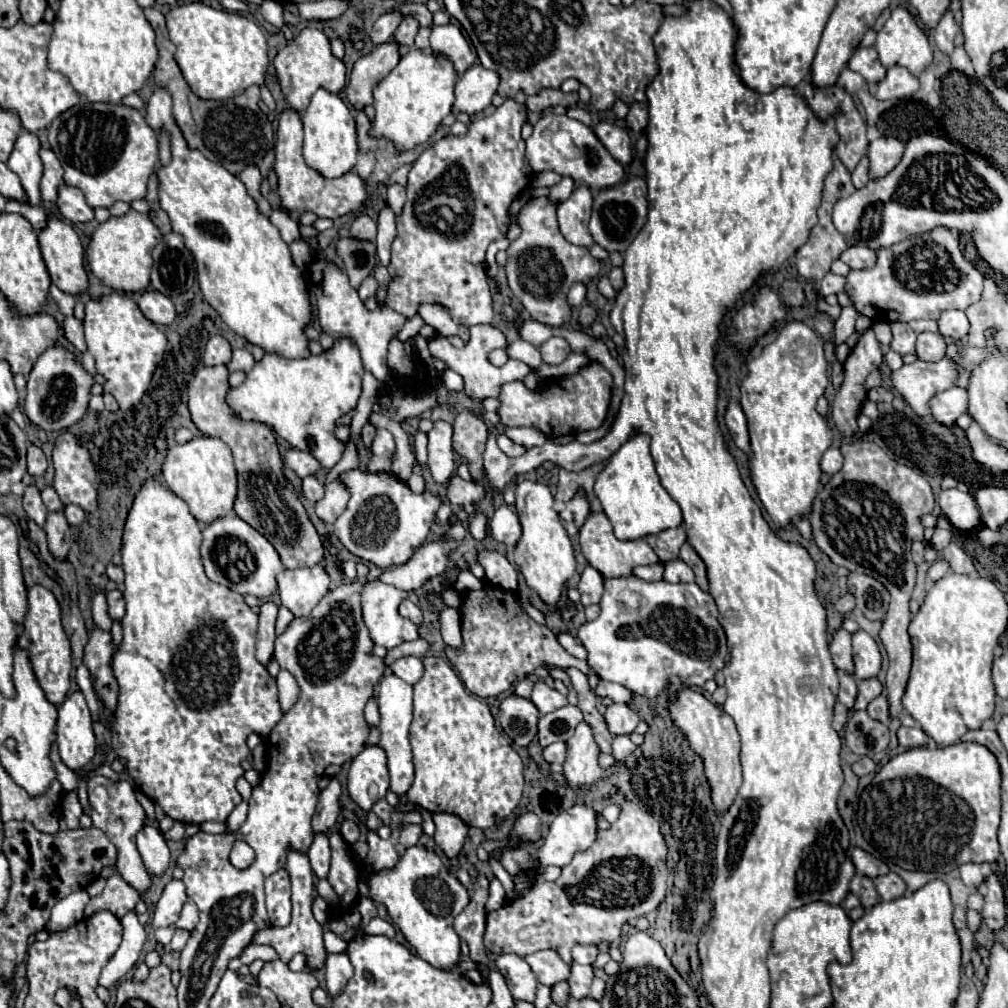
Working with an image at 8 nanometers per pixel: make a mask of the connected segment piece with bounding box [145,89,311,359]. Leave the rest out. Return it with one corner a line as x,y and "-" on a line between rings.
157,89
151,95
145,107
145,121
155,133
165,129
171,139
171,161
169,165
161,165
155,171
159,181
159,203
161,209
167,211
173,231
183,235
185,247
195,257
197,279
203,297
221,315
229,329
245,337
249,343
255,343
267,353
277,353
281,357
307,357
307,337
303,335
303,327
311,319
307,275
295,267
289,247
279,235
279,229
257,211
255,201
247,195
247,189
237,175
229,173
215,161
209,161
199,149
189,149
181,129
173,119
171,97
165,89

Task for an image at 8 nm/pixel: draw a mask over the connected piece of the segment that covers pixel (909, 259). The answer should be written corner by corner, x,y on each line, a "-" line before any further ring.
937,227
877,251
873,269
849,271
845,293
855,309
871,321
911,321
937,319
945,309
967,309
981,297
983,273
967,261
959,249
959,239
951,229

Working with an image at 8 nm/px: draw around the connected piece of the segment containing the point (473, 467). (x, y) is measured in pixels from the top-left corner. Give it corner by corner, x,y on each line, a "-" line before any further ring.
471,409
459,413
455,417
455,435
453,435
453,449
459,453
471,471
473,481
483,481
483,459
481,453
487,441
487,423
483,417

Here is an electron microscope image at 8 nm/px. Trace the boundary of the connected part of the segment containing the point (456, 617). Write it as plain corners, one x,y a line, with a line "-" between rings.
443,609
439,613
439,623
441,623
441,635
445,645
453,649
461,649
463,639
461,639
461,613
457,609

